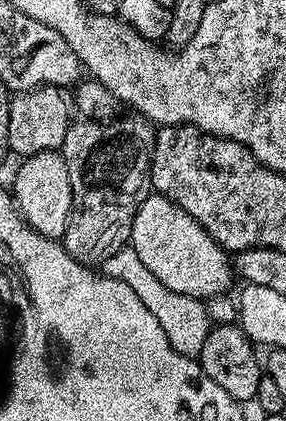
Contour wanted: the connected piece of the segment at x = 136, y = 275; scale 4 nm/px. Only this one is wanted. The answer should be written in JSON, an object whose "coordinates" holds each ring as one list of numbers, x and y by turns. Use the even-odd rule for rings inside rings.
{"coordinates":[[130,246,119,248,114,254,110,254,110,258,106,258,103,262,102,271,110,278,118,278,118,282,126,282,126,286,130,286,134,294,138,294,146,310,150,310,150,314,158,318,158,323,162,326,170,346,174,346,178,354,199,357,202,342,206,342,209,332,214,327,212,319,208,317,207,303,182,294,174,294,174,290,162,286,162,282,158,282,158,278,154,278,154,274,146,270,146,265,138,259,138,254]]}

